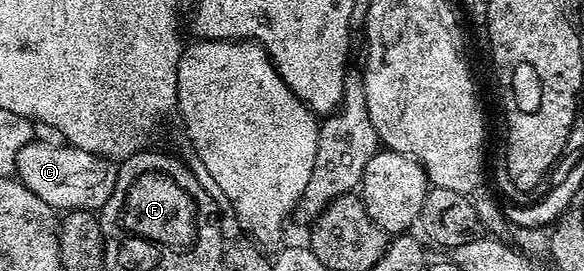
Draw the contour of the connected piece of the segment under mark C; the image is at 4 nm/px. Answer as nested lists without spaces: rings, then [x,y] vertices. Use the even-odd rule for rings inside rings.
[[[31,142],[19,150],[16,176],[22,181],[25,188],[32,190],[32,194],[36,194],[36,198],[48,202],[50,208],[97,213],[106,205],[112,190],[116,186],[118,170],[105,156],[97,156],[88,150],[80,150],[73,146],[57,148],[56,146]]]

